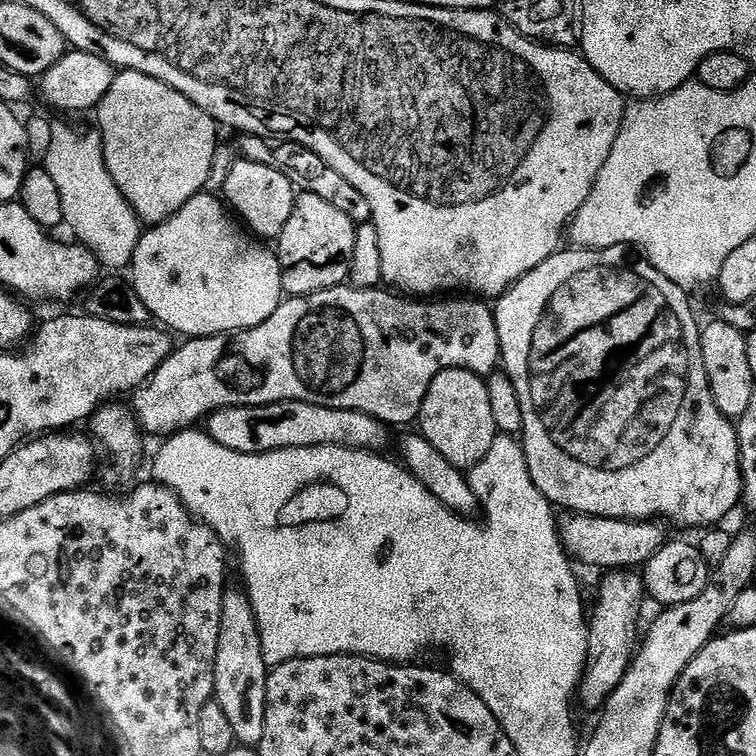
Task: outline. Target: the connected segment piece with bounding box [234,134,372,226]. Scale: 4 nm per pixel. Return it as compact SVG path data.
M240 134L235 138L237 139L236 144L234 143L235 151L243 159L265 164L282 174L286 174L286 178L290 178L290 182L300 192L318 194L318 198L323 198L324 201L330 202L330 206L336 207L341 214L346 214L346 218L350 218L358 226L371 221L370 202L366 202L364 195L360 191L354 190L354 186L350 186L350 182L346 182L346 178L342 178L342 174L338 174L338 170L334 170L322 158L318 158L318 154L311 152L310 149L302 147L301 144L272 143L263 136Z

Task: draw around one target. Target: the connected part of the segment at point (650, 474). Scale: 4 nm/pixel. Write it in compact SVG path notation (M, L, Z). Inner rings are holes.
M627 247L564 251L553 252L546 262L520 277L494 304L502 368L514 382L514 390L518 390L518 402L522 402L522 443L534 486L538 486L557 509L568 508L564 510L569 513L585 512L591 516L623 520L657 520L699 530L719 525L742 500L744 475L740 473L740 442L737 425L718 410L712 397L700 353L701 325L696 324L696 316L688 305L689 293Z

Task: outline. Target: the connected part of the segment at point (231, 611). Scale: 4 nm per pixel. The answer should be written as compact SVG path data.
M229 587L222 602L218 654L214 658L214 701L226 714L235 743L240 746L258 746L266 727L266 690L270 669L262 654L258 622L254 618L248 593L236 588Z

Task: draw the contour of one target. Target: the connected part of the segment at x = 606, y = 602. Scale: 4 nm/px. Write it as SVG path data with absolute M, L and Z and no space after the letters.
M612 570L607 573L608 576L600 584L600 589L596 592L596 609L591 609L590 612L590 623L588 626L588 661L584 667L584 676L580 680L580 686L578 689L578 704L584 708L596 708L595 710L603 709L605 700L610 698L610 694L614 694L614 690L622 682L622 678L627 674L629 666L632 664L632 658L636 655L636 650L638 647L638 637L642 632L642 624L640 628L640 607L643 606L644 600L646 601L646 589L644 586L644 581L635 571L632 570Z

